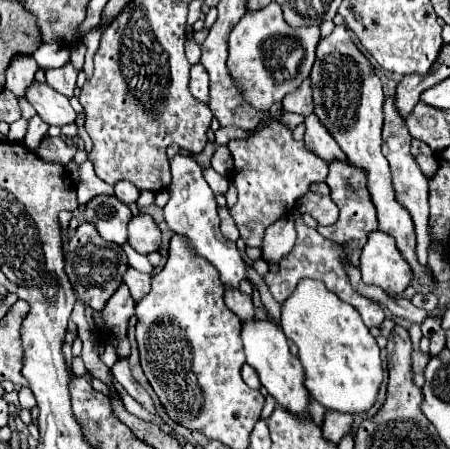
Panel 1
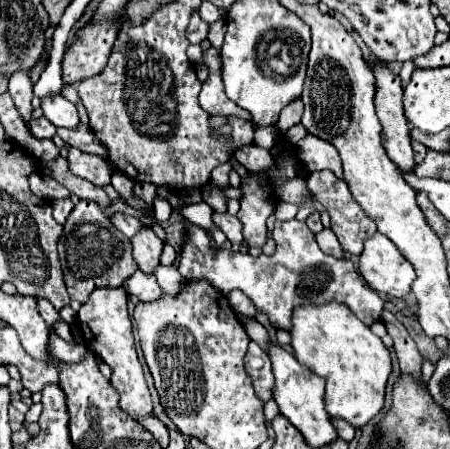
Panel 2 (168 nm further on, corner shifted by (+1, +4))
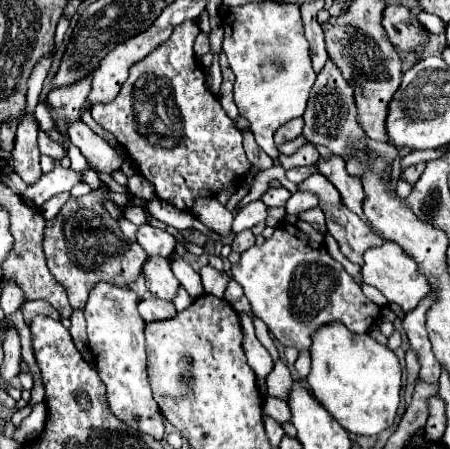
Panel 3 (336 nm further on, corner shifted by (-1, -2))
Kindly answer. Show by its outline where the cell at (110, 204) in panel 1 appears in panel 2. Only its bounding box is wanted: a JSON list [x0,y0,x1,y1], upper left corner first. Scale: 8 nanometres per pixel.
[111,214,147,238]

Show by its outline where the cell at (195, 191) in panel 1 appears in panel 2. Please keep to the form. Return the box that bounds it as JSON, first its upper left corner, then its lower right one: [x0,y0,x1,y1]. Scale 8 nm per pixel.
[179,221,383,330]

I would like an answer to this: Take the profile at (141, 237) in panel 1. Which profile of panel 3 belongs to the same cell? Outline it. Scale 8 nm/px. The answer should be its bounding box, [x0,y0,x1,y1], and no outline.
[143,256,179,300]

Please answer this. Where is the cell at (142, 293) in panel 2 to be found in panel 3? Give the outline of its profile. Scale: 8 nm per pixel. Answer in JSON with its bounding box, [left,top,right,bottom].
[139,296,175,322]

